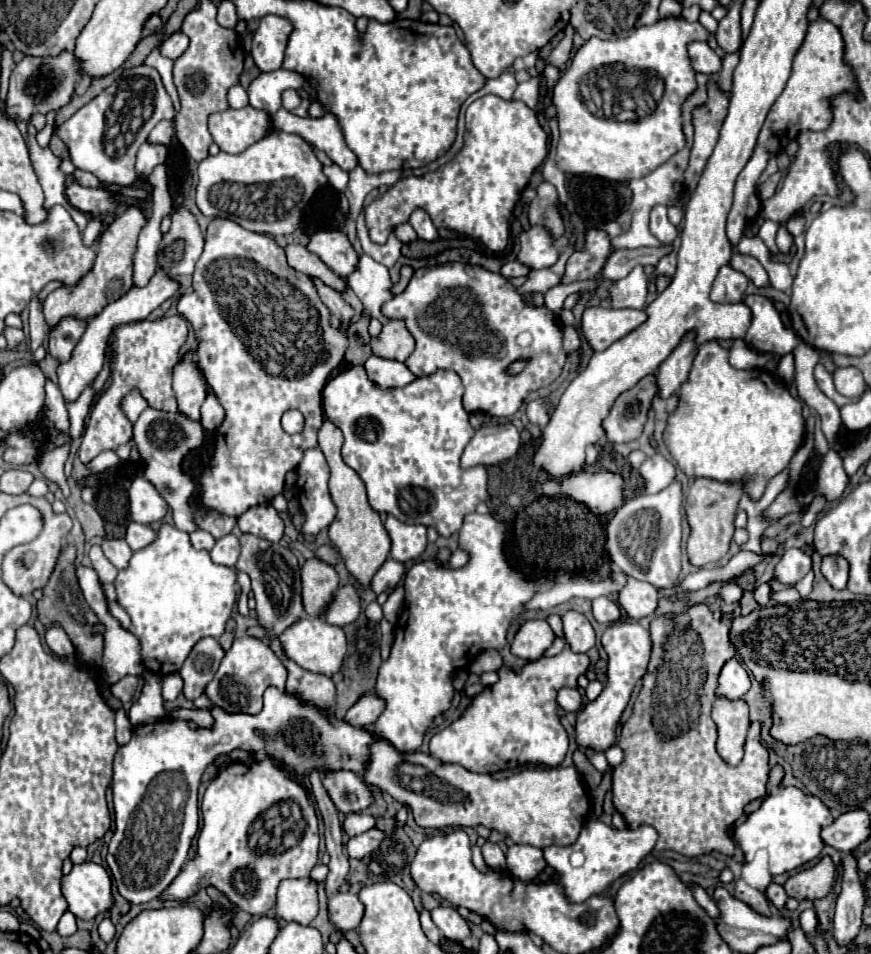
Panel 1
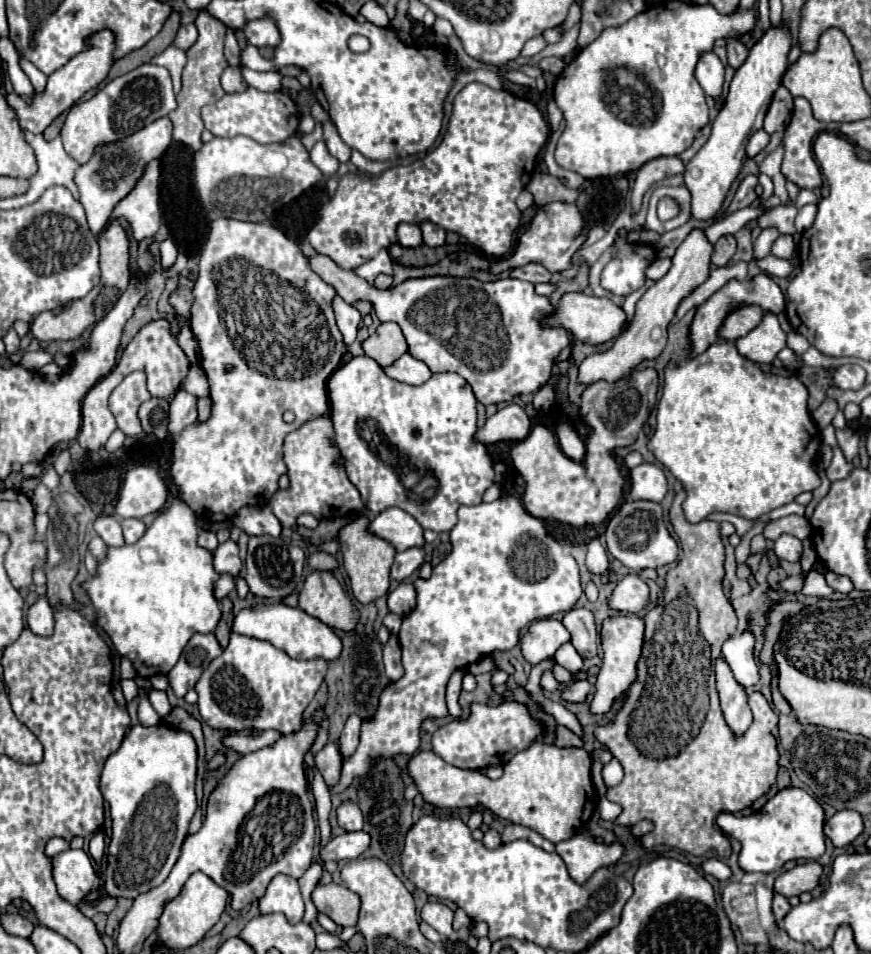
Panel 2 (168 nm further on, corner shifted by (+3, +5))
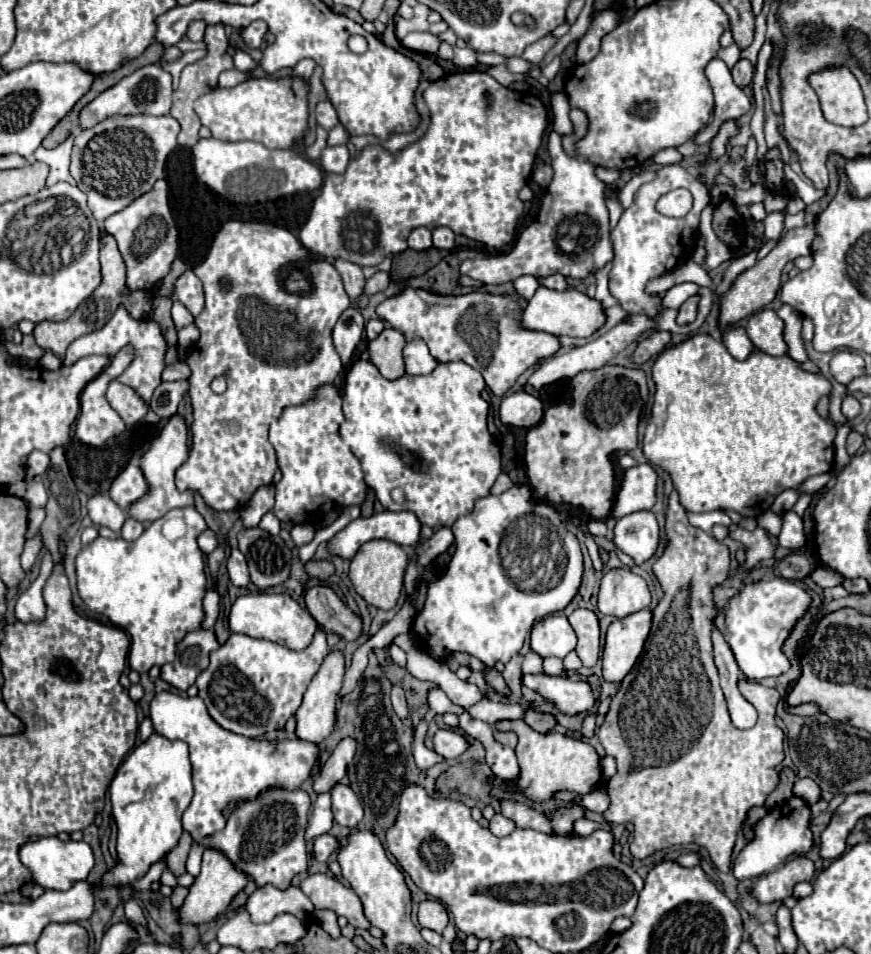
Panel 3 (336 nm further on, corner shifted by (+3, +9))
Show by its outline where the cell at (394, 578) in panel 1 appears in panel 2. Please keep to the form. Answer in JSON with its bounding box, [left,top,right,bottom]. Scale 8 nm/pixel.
[392,547,424,581]

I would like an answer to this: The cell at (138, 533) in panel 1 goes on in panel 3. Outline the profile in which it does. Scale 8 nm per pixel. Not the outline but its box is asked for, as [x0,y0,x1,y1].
[120,517,144,541]

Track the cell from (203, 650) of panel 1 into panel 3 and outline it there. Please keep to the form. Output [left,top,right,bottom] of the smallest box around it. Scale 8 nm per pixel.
[160,629,218,691]

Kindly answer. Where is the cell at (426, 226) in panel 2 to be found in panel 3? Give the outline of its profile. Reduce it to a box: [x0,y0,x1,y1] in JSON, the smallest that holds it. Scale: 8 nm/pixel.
[432,227,456,249]

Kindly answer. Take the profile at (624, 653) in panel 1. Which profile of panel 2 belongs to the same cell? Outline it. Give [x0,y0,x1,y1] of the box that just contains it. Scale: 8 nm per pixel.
[590,615,645,715]

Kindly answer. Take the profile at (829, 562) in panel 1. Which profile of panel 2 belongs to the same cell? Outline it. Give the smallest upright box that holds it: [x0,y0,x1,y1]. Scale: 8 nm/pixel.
[824,571,854,593]

